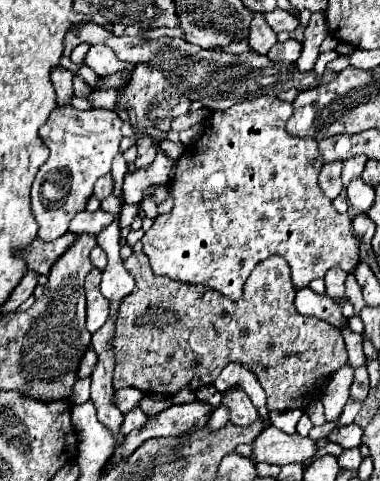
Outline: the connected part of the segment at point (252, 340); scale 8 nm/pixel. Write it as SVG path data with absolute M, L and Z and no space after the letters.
M142 251L124 259L124 267L134 277L136 285L134 291L128 293L118 307L112 339L116 357L112 379L114 389L136 387L140 391L160 395L176 395L182 389L196 391L202 385L214 383L214 375L220 375L220 371L230 361L238 361L254 375L258 375L258 381L266 391L266 409L272 413L286 409L306 409L308 403L322 395L322 387L330 373L346 365L342 333L318 317L306 317L296 311L296 291L290 281L290 267L282 257L268 257L254 267L246 281L244 297L238 303L230 303L230 299L222 299L222 295L216 291L206 291L206 287L156 275Z

